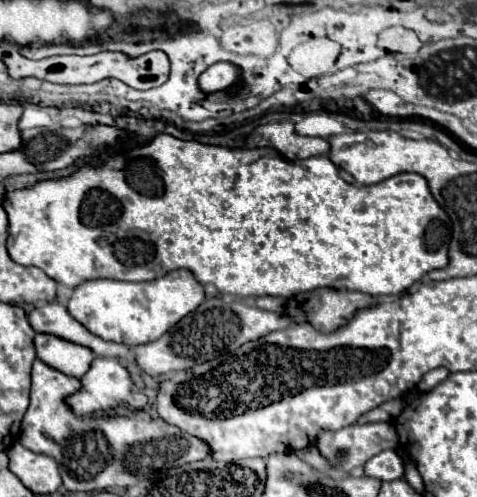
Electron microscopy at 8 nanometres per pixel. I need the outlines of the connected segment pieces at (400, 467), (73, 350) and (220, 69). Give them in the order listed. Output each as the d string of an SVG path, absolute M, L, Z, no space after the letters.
M382 451L374 455L366 465L364 471L368 477L376 477L382 481L394 481L403 478L404 462L394 451Z
M36 335L34 343L40 361L70 377L80 379L90 369L90 359L94 359L94 353L88 347L52 335Z
M214 63L199 76L198 83L205 94L232 91L242 85L242 69L232 63Z

